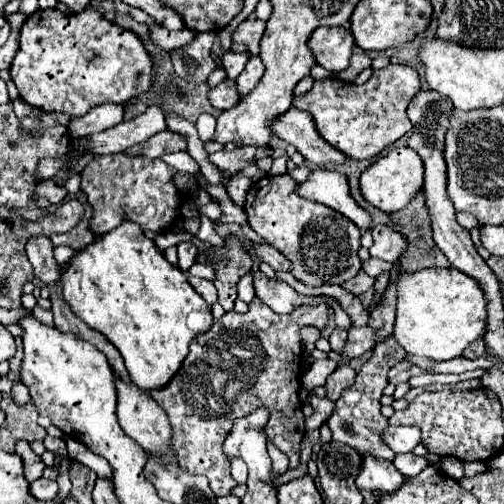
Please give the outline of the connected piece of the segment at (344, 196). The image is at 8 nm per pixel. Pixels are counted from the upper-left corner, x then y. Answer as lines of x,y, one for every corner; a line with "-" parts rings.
315,169
307,177
307,181
297,183
297,193
309,201
323,203
323,205
339,211
341,215
349,217
361,231
365,231
371,221
369,213
365,209
361,209
349,195
349,183
343,173

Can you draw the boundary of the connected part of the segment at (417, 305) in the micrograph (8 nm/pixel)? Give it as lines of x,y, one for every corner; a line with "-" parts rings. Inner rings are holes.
423,269
399,273
393,337
411,355
447,361
461,357
463,349
485,333
485,297
475,279
449,269

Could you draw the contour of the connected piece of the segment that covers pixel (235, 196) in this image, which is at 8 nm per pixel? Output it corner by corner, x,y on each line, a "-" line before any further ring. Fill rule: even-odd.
233,175
231,181
229,181
229,187
227,187
227,193
231,195
231,199
243,207
245,203
245,195
247,195
247,189
251,187
251,179
243,177
243,175

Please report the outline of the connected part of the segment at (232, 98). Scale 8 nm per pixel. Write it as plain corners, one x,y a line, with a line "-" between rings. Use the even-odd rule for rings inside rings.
225,79
217,87
209,89
209,103
217,109
231,109
239,103
239,93
235,89
235,81

